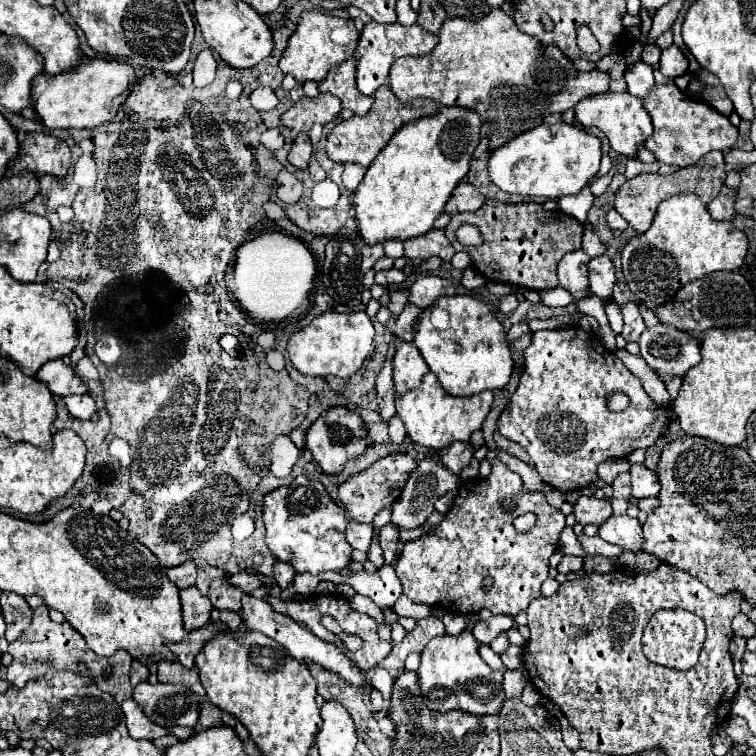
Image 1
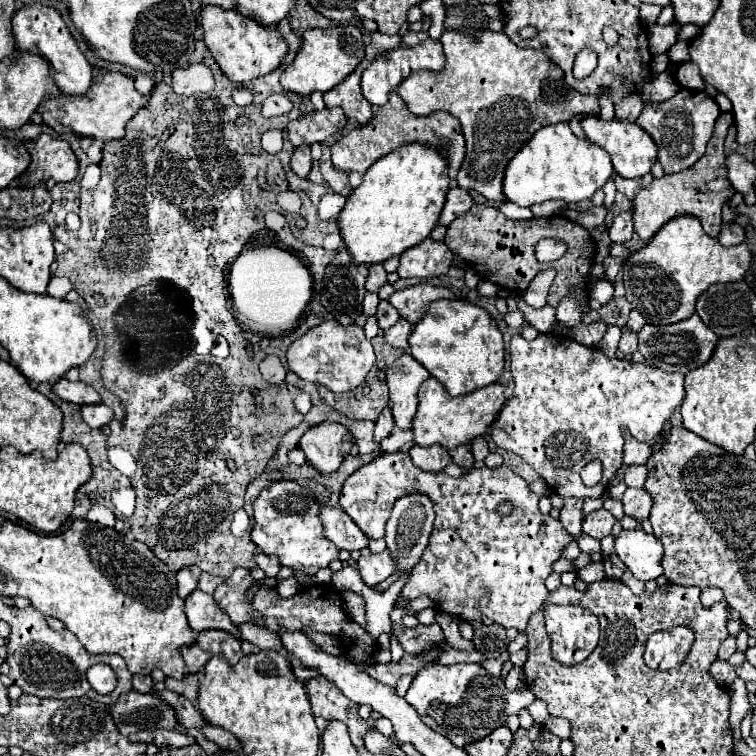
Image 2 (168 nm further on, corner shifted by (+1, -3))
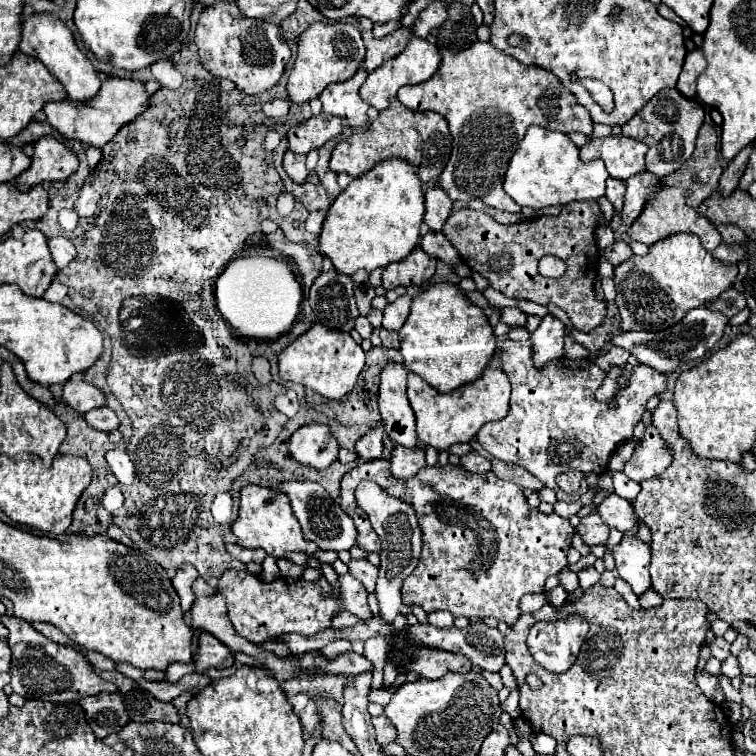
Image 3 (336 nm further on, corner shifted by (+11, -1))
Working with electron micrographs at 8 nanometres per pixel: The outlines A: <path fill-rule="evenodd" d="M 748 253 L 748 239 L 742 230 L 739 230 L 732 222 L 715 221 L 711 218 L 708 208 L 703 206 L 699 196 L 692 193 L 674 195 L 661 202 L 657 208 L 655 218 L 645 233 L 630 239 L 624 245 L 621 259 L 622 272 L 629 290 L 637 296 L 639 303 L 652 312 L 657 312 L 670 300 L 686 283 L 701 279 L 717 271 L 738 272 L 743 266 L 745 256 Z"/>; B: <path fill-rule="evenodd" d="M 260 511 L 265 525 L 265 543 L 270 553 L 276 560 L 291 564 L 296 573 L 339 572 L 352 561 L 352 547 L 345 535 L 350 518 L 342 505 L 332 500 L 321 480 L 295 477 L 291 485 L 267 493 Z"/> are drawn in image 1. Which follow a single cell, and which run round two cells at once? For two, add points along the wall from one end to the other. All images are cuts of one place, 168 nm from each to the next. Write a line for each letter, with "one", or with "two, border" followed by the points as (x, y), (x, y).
A: one
B: one

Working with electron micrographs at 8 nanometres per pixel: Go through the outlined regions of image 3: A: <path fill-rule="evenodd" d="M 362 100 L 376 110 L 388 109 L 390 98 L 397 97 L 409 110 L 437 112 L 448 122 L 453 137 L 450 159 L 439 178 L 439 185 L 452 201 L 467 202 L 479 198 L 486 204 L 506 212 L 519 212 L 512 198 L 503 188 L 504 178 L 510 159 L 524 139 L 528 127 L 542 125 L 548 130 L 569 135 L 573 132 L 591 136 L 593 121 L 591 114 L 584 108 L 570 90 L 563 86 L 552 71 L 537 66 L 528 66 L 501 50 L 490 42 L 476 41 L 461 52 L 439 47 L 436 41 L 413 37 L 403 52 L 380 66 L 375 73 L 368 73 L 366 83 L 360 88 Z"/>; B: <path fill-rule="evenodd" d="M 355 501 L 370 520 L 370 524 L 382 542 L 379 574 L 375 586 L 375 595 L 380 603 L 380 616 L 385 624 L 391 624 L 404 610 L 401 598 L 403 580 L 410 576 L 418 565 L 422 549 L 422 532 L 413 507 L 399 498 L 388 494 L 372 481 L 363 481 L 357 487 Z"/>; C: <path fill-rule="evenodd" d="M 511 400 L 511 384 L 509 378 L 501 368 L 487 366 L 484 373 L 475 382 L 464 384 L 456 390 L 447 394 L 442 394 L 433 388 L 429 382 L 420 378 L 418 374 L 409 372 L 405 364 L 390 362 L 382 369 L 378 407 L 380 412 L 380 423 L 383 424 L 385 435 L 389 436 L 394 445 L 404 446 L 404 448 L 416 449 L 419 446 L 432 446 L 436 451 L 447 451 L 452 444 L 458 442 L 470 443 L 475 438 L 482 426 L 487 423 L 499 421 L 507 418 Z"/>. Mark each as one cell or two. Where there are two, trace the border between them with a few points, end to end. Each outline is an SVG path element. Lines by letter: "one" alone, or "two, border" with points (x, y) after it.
A: two, border (439, 47), (439, 68), (425, 81), (404, 85), (396, 93), (397, 96)
B: one
C: two, border (409, 372), (406, 376), (406, 397), (413, 410), (415, 432), (417, 440), (421, 444)

